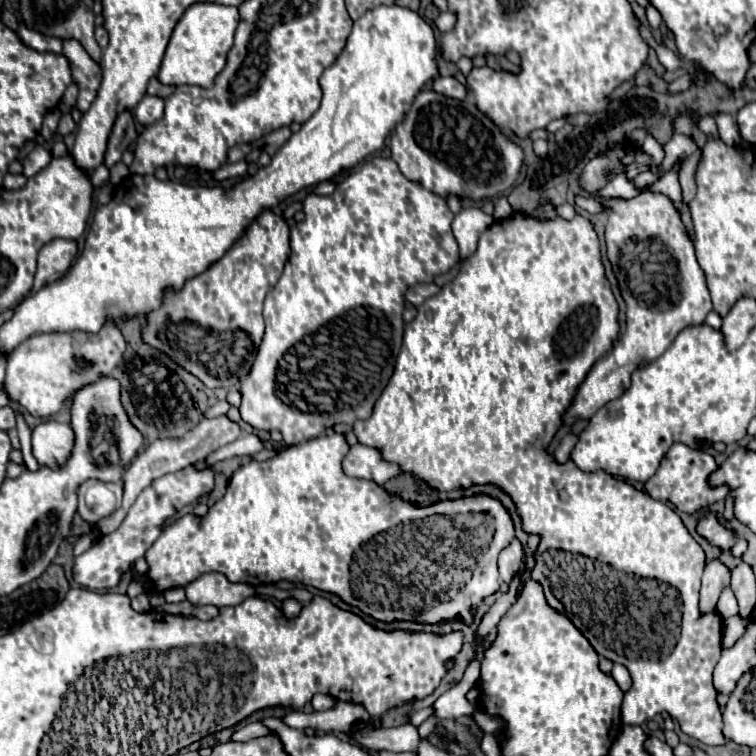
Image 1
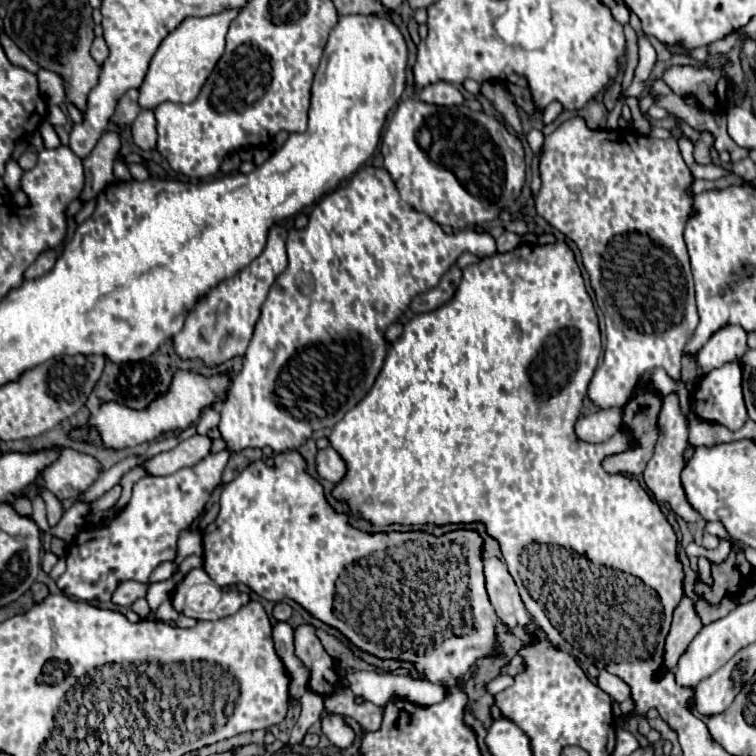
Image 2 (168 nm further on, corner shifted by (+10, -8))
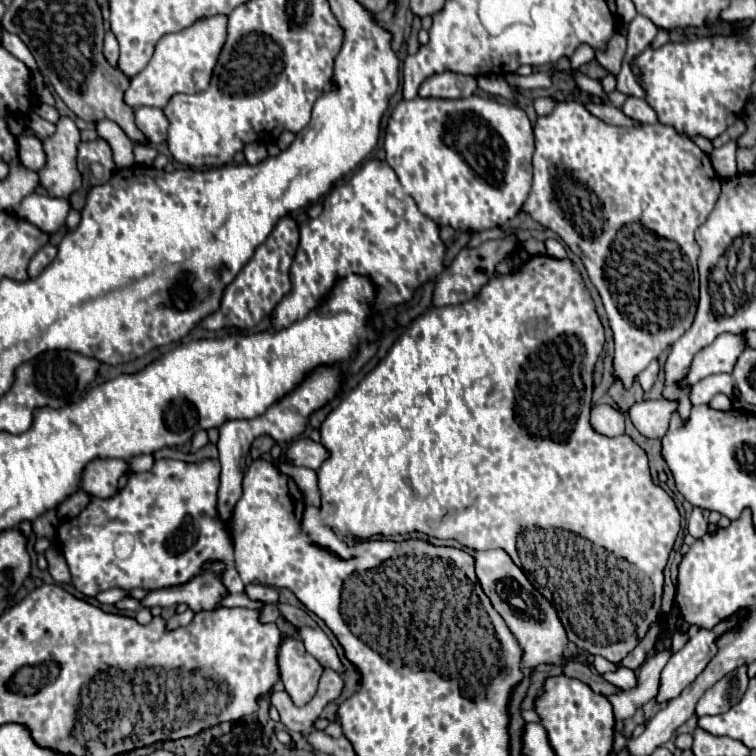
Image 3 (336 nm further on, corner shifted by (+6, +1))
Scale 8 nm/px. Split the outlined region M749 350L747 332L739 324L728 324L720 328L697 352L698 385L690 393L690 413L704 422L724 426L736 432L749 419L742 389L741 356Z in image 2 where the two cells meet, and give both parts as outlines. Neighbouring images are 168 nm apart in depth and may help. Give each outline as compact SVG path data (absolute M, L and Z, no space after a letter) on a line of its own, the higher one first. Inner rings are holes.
M728 324L720 328L697 352L697 377L736 359L749 350L747 332L739 324Z
M741 359L713 368L699 377L698 385L690 393L690 407L693 417L710 424L720 424L731 432L740 430L749 419L742 389Z

